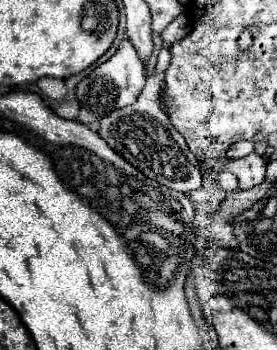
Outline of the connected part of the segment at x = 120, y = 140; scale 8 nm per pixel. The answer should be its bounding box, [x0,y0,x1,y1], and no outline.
[99,50,199,192]

